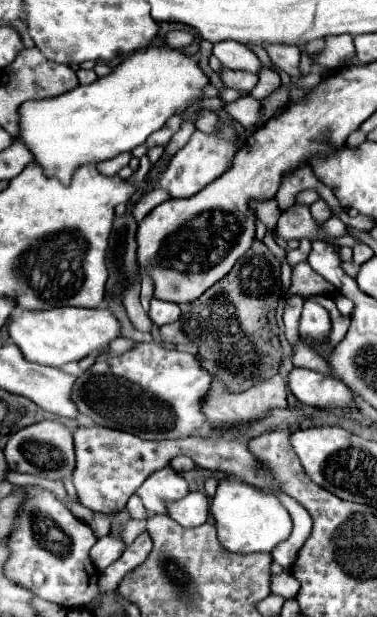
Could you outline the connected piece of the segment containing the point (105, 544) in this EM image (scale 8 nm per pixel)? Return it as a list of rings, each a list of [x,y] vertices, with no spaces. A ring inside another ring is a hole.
[[[105,536],[105,538],[99,538],[91,548],[91,558],[99,570],[105,570],[111,562],[115,562],[123,554],[123,550],[125,550],[125,544],[119,538]]]

